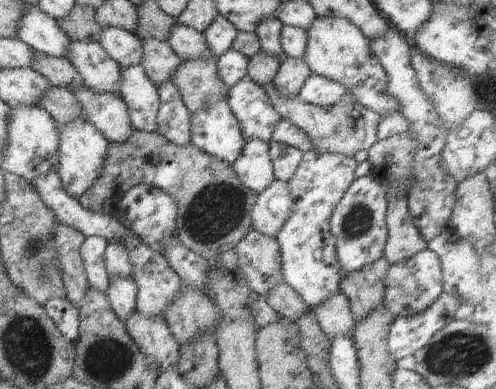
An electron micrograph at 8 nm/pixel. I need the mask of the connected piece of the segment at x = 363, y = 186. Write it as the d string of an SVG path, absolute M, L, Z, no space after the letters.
M368 176L356 179L336 206L330 220L330 231L343 273L359 272L383 256L387 242L387 202L383 186Z

